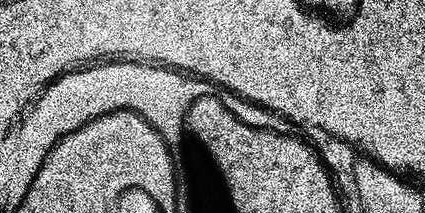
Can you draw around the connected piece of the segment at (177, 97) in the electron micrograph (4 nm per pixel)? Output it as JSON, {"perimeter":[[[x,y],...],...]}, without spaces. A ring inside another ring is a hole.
{"perimeter":[[[111,64],[101,70],[89,69],[87,74],[71,76],[61,80],[43,98],[43,138],[64,138],[89,123],[119,110],[131,110],[150,123],[161,124],[172,129],[179,120],[185,120],[189,108],[187,103],[187,80],[181,76],[145,70],[139,66]],[[161,104],[161,108],[153,108]],[[161,112],[161,116],[153,116]]]}

